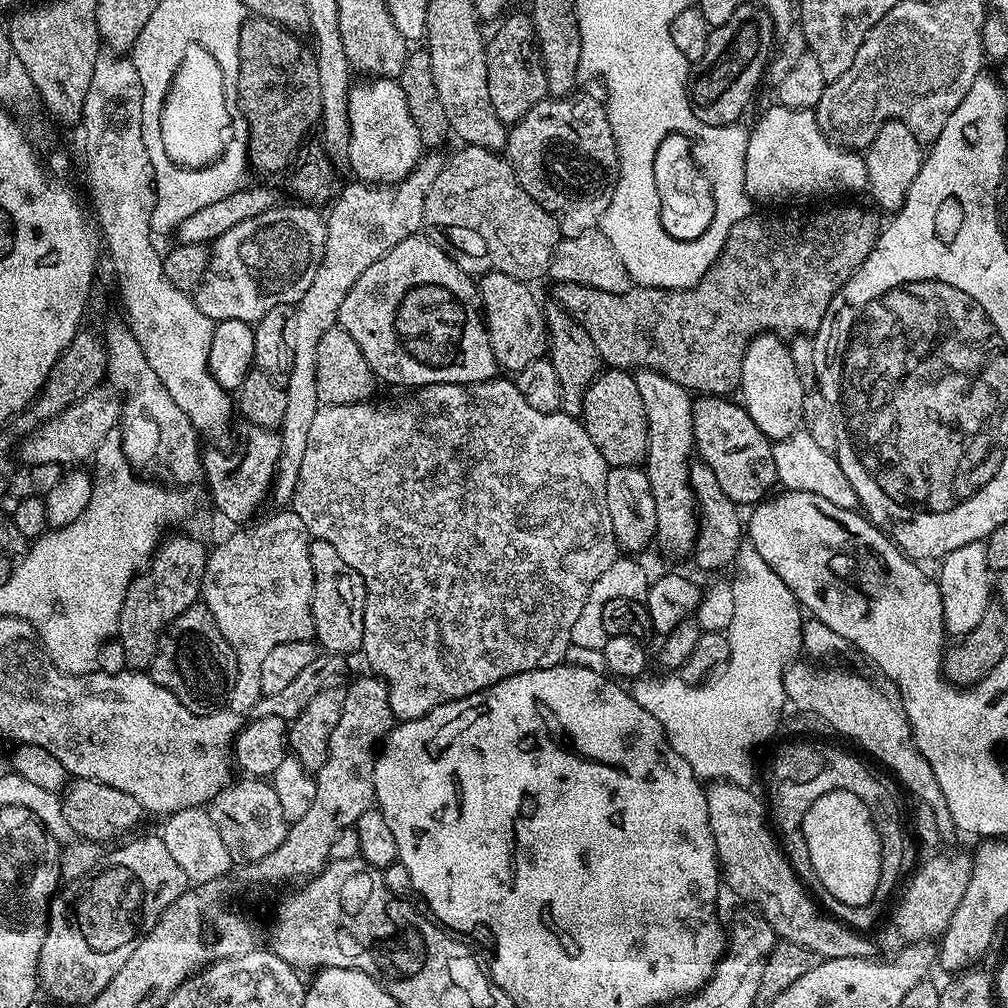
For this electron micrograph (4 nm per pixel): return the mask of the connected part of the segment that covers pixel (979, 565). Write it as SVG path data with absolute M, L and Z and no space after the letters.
M985 541L970 542L966 546L958 546L958 550L950 550L950 554L939 561L938 567L944 631L952 638L970 634L978 622L982 622L982 614L986 614L988 605L994 600L994 576L988 567Z

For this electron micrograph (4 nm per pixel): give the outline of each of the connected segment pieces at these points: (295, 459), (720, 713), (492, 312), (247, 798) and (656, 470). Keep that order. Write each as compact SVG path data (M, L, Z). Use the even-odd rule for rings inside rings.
M436 150L429 151L421 155L416 163L416 168L400 181L399 184L369 184L367 182L351 182L340 192L340 197L331 201L332 209L326 212L326 250L322 254L320 268L314 274L314 282L310 282L306 294L292 309L292 317L286 322L286 346L292 355L292 362L288 366L286 373L286 383L284 393L286 394L286 414L282 417L282 422L278 429L282 438L282 454L278 458L276 467L276 479L272 481L271 499L277 500L277 505L284 506L289 503L298 484L298 469L302 466L302 457L306 454L306 438L310 438L310 425L314 423L314 414L322 407L318 398L318 341L326 335L326 330L337 327L340 319L340 307L346 299L346 294L350 294L350 286L378 262L398 242L406 238L417 235L421 231L424 222L424 199L434 186L434 178L444 168L445 157L439 156L441 153Z
M741 543L734 571L737 572L736 580L731 581L734 590L734 619L726 633L730 642L730 658L719 675L697 685L688 684L676 674L669 675L672 676L669 680L640 678L631 685L630 691L634 702L638 702L638 706L642 706L646 714L660 723L662 730L668 735L670 746L674 746L674 750L678 750L678 754L686 758L701 782L728 780L731 784L748 786L753 783L752 751L759 744L766 743L772 735L777 735L781 727L786 712L784 672L801 655L806 616L790 586L786 586L786 582L782 582L782 578L778 578L778 574L774 574L770 566L766 566L762 554L758 554L752 544Z
M485 272L479 277L478 291L484 324L488 328L490 346L501 369L508 374L521 372L530 362L541 359L548 350L548 327L544 325L544 308L536 301L529 285L510 278L510 274Z
M240 778L237 784L229 782L207 805L206 811L237 865L256 864L266 854L274 854L288 836L290 821L282 814L278 794L274 794L271 783L264 778Z
M649 368L639 369L635 377L648 419L646 471L650 478L650 490L654 494L656 540L672 556L684 556L687 552L689 555L696 547L698 527L696 495L692 492L692 483L688 477L696 442L692 425L694 400L687 388L678 386L678 382Z

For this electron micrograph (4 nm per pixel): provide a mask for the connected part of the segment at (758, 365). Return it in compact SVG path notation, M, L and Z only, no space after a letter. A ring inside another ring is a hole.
M764 332L748 343L742 358L738 396L750 418L754 418L754 426L758 426L758 430L762 430L769 440L788 440L794 433L801 431L805 392L794 366L791 347L781 337Z

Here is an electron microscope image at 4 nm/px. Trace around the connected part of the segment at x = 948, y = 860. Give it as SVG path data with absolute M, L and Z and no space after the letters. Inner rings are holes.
M952 852L949 856L932 854L928 861L912 876L912 881L904 888L900 901L896 904L896 932L904 942L932 942L943 936L950 926L950 918L954 918L954 910L958 910L958 902L962 902L962 894L966 894L966 886L970 886L972 873L972 856L964 852Z

